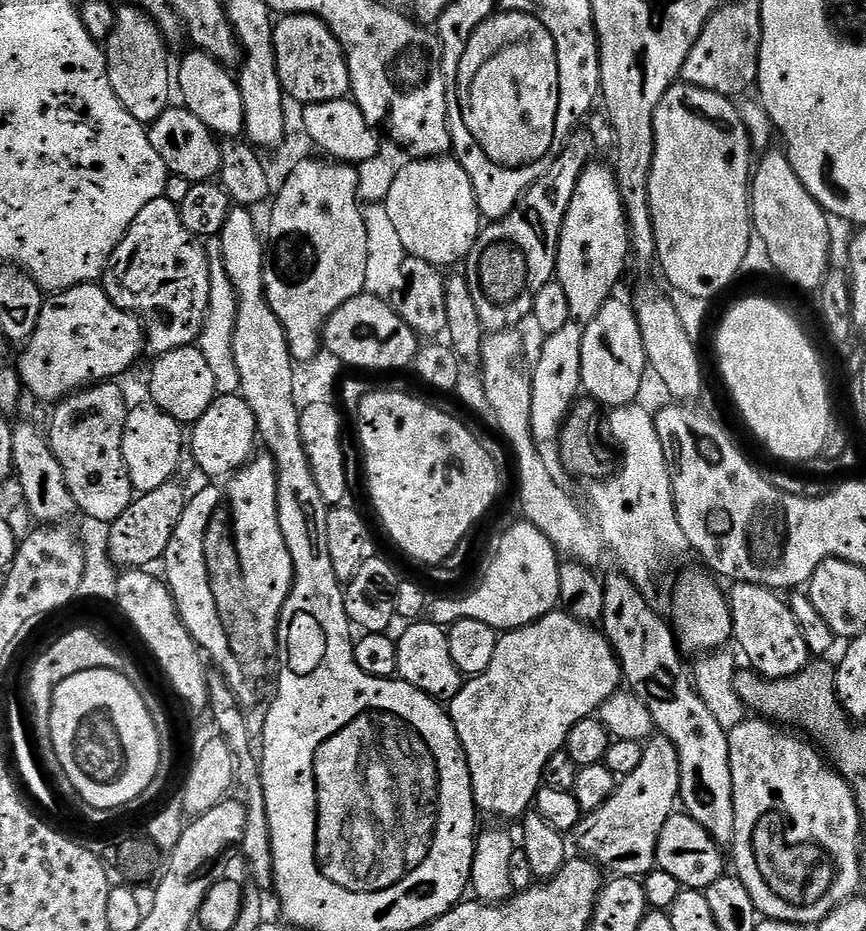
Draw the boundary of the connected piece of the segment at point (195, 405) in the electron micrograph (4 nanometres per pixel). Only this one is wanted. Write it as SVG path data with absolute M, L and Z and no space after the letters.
M198 347L179 348L153 359L152 373L148 376L148 392L151 403L161 408L170 418L174 418L181 426L191 426L210 410L216 401L217 392L213 371L209 369L206 359Z

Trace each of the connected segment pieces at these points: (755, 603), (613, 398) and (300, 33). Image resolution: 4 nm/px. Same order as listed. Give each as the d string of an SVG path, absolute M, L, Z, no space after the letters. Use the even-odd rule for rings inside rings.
M760 584L731 585L727 593L728 606L732 610L732 634L734 644L744 651L751 667L761 676L777 680L798 674L810 663L810 653L802 630L794 618L789 601L773 589L763 588ZM732 588L732 592L731 592Z
M619 298L608 300L606 306L598 310L598 318L586 326L586 338L582 338L580 382L583 391L589 392L597 405L608 404L609 409L620 408L639 397L636 395L644 384L647 368L648 355L642 342L642 330L638 326L635 307Z
M285 15L275 21L272 37L276 47L276 69L280 75L280 86L300 106L343 100L349 95L352 83L344 48L339 38L316 16Z

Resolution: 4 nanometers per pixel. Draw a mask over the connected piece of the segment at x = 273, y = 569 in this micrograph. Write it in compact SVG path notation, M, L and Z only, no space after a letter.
M270 454L263 455L249 460L235 476L213 483L208 486L212 488L204 488L189 499L162 561L163 575L186 630L201 653L211 663L212 660L216 663L215 671L224 677L244 710L254 707L263 698L264 691L267 688L269 691L277 675L276 631L294 575L290 550L286 550L282 526L278 526L276 463Z

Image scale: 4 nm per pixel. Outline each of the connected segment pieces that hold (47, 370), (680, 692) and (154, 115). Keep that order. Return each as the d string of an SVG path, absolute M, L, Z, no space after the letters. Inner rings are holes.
M99 283L79 284L49 295L36 332L23 345L18 363L25 389L40 400L59 402L93 382L112 382L146 348L144 325L132 313L114 306Z
M611 574L604 576L605 604L602 605L602 618L600 624L604 637L612 644L616 657L620 659L620 671L627 687L650 710L650 714L656 723L656 732L670 741L678 750L678 762L680 763L680 798L679 803L683 811L702 830L706 830L713 836L716 843L721 846L731 845L736 837L734 830L734 794L732 793L732 775L730 774L730 746L728 745L728 732L710 714L710 706L702 702L702 698L696 693L693 681L684 673L682 653L678 647L676 633L673 625L667 619L664 620L652 609L650 601L644 597L645 589L634 583L629 576L623 574Z
M129 6L129 8L120 8L116 13L115 27L112 29L112 35L106 41L106 55L108 58L108 77L110 86L122 102L122 106L138 123L150 126L160 117L168 107L168 100L174 96L174 88L168 85L168 48L164 45L164 36L161 25L153 20L143 8Z

